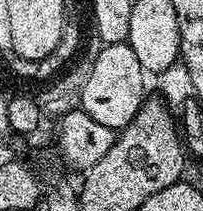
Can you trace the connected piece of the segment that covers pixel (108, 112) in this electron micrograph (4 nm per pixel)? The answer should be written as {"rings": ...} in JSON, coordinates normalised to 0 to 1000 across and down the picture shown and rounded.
{"rings":[[[631,199],[512,213],[488,265],[468,270],[443,355],[429,360],[394,517],[419,521],[453,569],[591,626],[626,588],[645,588],[665,531],[685,531],[685,512],[714,488],[724,460],[714,384],[724,384],[714,332],[685,303],[665,246],[645,246]]]}

